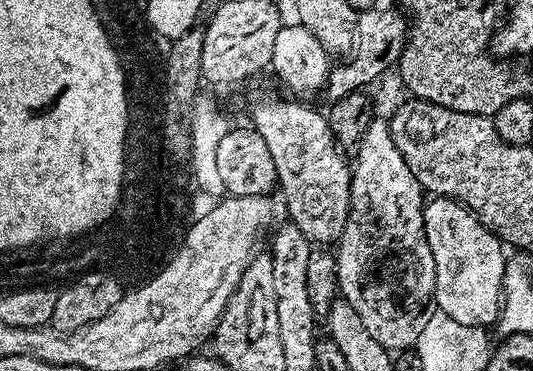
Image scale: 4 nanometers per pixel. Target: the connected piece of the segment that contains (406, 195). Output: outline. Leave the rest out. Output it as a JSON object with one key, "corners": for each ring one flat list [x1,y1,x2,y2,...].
{"corners":[[375,117,368,127,363,129,363,138,360,140,353,156,355,156,355,163,353,159,353,166,351,167,351,208,347,214,345,229,337,240,339,251,337,250,335,255,337,277,339,278,339,295,346,299,349,305,353,305,353,309,357,309,357,317,361,317,365,329,369,329,369,337,373,337,373,341,377,341,392,353,398,353,414,348,418,344,421,329,425,329,425,325,429,325,429,317,437,309,435,306,435,262,433,261,433,253,429,249,427,231,423,227,425,192,420,187,417,177,413,177,409,165,405,165,405,157,401,157,401,153,393,141,391,125,386,118]]}

